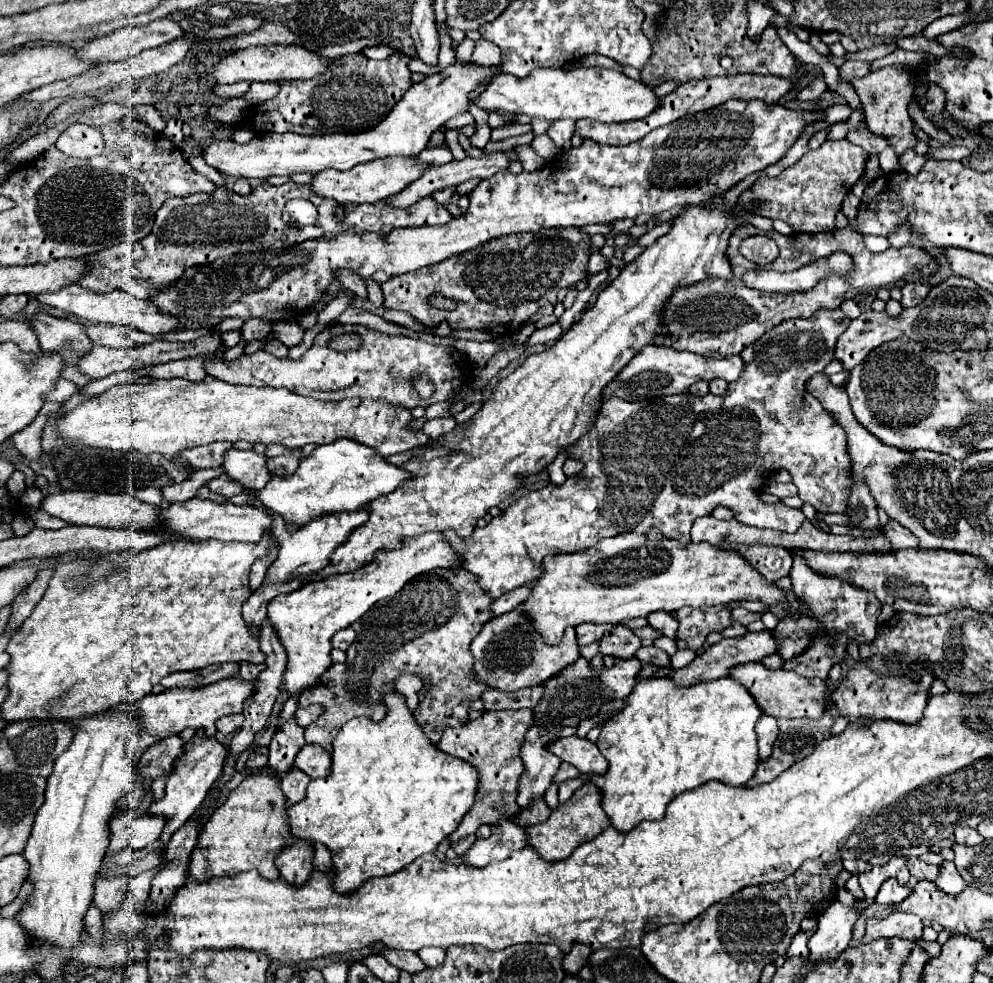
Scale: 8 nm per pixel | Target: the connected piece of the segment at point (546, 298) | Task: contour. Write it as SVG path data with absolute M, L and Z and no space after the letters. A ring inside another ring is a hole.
M560 228L558 236L540 236L540 234L520 234L520 236L500 236L500 240L490 240L472 252L464 252L464 256L452 256L432 268L422 268L420 272L408 272L404 276L394 276L382 284L384 304L386 308L410 312L416 320L426 326L438 326L440 322L448 322L454 330L484 330L494 336L512 336L518 328L522 328L532 314L536 314L544 306L554 306L558 302L558 290L576 286L586 276L588 264L588 248L590 236L582 234L578 228ZM432 296L446 296L456 302L454 310L440 310L428 304Z

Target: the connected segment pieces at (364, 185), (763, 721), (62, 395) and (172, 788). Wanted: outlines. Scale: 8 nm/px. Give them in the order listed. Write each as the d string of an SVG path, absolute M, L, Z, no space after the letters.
M388 158L388 160L372 160L368 164L358 164L346 172L338 170L324 170L312 176L310 188L316 196L332 198L338 204L374 204L382 202L384 198L400 192L406 184L416 180L428 164L420 164L416 158Z
M762 716L755 726L757 735L758 755L760 760L766 760L768 754L772 754L772 744L778 736L778 724L772 716Z
M60 378L60 380L56 380L54 392L50 392L50 394L46 396L46 400L48 400L48 402L66 402L66 400L68 400L72 394L76 394L76 392L80 392L80 388L74 386L74 382Z
M196 730L196 736L194 740L190 742L190 746L186 744L184 748L184 754L180 756L180 760L176 760L170 776L168 776L168 782L166 782L166 792L164 792L164 798L156 804L150 806L150 814L164 814L168 818L168 824L162 832L162 844L168 844L170 836L182 826L186 824L186 820L196 812L196 808L204 802L210 786L216 782L216 778L222 774L222 766L224 766L224 760L226 760L226 746L220 744L216 738L210 738L210 736L204 736L204 732Z

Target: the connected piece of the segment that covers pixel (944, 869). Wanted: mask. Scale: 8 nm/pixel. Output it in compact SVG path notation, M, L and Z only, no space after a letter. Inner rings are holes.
M942 862L940 864L940 876L936 880L936 886L948 894L958 894L966 888L964 878L956 872L956 866L952 862Z

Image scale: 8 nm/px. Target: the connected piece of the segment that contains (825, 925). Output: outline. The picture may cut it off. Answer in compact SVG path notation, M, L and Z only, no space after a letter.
M834 900L818 916L818 928L808 940L810 960L818 962L824 958L836 958L840 952L844 952L852 940L852 928L862 912L864 908L856 912L856 904L844 906L842 902Z

